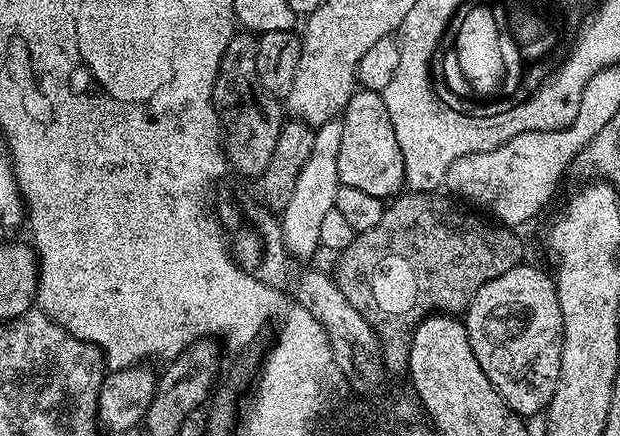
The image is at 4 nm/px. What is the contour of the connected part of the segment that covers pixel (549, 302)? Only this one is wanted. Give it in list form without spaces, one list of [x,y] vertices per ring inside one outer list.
[[[526,266],[508,269],[508,273],[500,273],[500,277],[485,283],[466,308],[464,322],[472,353],[476,353],[476,361],[480,361],[480,369],[484,369],[488,381],[492,381],[500,397],[515,413],[531,417],[537,411],[538,414],[545,412],[552,401],[552,393],[556,393],[562,352],[562,314],[553,278],[538,267]]]

